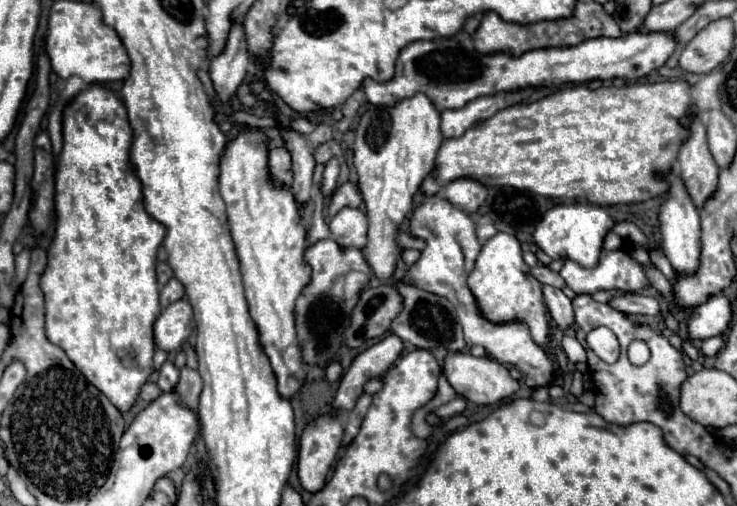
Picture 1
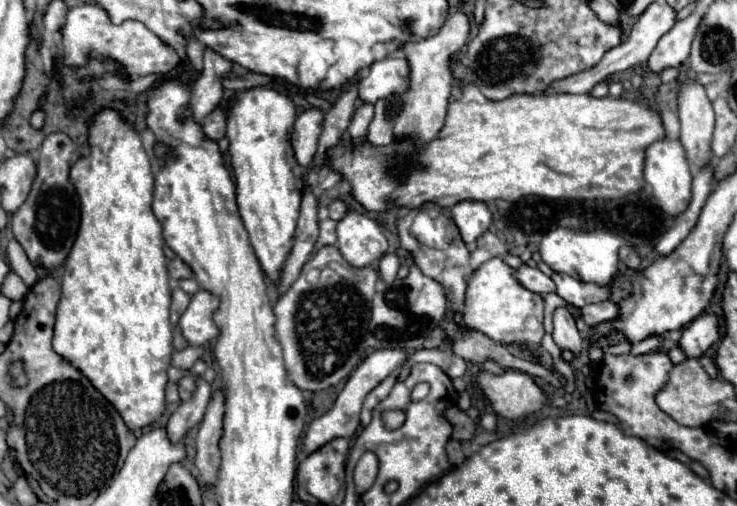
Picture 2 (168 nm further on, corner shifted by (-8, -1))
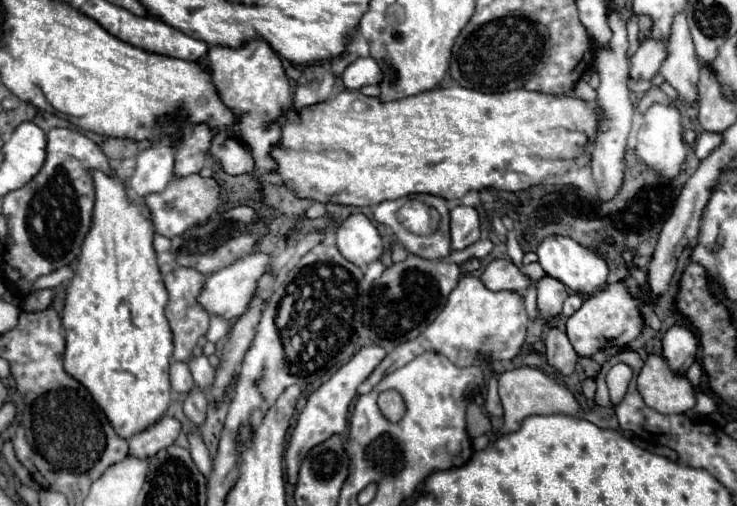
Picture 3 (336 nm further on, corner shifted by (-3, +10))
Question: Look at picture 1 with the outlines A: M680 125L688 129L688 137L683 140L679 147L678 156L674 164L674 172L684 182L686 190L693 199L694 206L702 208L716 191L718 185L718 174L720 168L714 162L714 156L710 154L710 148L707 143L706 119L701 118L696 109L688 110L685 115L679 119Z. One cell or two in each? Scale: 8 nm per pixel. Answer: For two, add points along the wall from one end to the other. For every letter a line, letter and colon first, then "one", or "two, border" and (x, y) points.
A: one

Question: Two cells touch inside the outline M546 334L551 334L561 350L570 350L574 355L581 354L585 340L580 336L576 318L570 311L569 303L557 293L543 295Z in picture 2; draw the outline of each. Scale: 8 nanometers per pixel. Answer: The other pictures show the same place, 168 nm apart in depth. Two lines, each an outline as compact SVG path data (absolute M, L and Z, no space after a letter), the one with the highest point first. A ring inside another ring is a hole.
M549 293L543 295L545 307L544 307L544 319L543 326L546 334L552 334L553 332L553 313L556 308L560 306L569 306L569 303L564 300L557 293Z
M560 306L553 313L552 338L561 350L570 350L574 355L581 354L585 340L576 328L576 318L570 311L570 306Z

